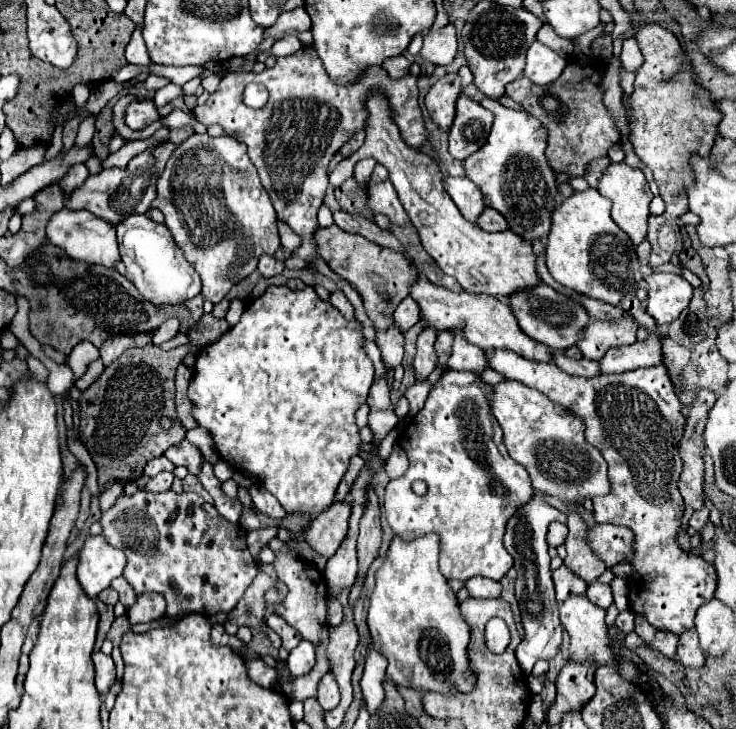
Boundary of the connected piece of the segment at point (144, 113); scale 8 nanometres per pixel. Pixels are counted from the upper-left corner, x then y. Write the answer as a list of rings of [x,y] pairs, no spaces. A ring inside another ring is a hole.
[[[146,99],[146,101],[132,101],[126,107],[126,125],[134,131],[144,129],[146,125],[154,123],[160,119],[160,113],[154,105],[154,99]]]

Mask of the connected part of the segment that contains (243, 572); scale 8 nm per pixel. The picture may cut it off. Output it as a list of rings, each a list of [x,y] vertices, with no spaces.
[[[138,491],[130,497],[120,495],[118,501],[102,513],[100,525],[106,541],[114,547],[120,547],[126,555],[122,577],[138,595],[162,593],[168,603],[168,615],[176,615],[186,609],[200,615],[214,615],[220,611],[228,613],[258,575],[258,565],[246,547],[246,531],[218,515],[216,507],[206,503],[196,493],[176,495],[174,491],[166,491],[154,495],[148,491]]]

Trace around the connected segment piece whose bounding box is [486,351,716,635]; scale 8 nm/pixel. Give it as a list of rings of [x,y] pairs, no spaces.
[[[486,351],[486,355],[488,355],[490,367],[502,373],[506,379],[520,381],[528,387],[542,391],[548,399],[566,407],[568,411],[572,411],[586,423],[586,441],[598,447],[602,457],[608,461],[608,467],[610,467],[608,475],[612,481],[612,493],[592,501],[596,523],[624,525],[634,533],[632,557],[630,557],[630,565],[634,573],[628,583],[630,587],[628,601],[630,601],[632,611],[644,615],[648,623],[656,629],[666,629],[676,635],[684,633],[686,629],[692,629],[698,607],[708,603],[714,597],[716,571],[700,555],[690,555],[684,549],[680,549],[680,543],[676,539],[680,533],[682,515],[684,515],[684,501],[678,491],[678,479],[682,473],[678,443],[686,427],[686,417],[682,413],[684,405],[680,403],[676,395],[668,369],[664,365],[658,365],[658,367],[642,367],[642,369],[626,371],[620,375],[598,375],[592,379],[584,379],[584,377],[572,377],[564,373],[554,363],[528,361],[512,351]]]

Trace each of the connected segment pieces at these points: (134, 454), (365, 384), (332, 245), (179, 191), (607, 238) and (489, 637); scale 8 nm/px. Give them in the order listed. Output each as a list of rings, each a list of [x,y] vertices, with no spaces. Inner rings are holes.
[[[144,345],[144,347],[130,347],[126,349],[114,363],[110,363],[104,373],[94,381],[78,399],[80,405],[80,439],[84,447],[88,449],[92,461],[96,463],[98,469],[98,487],[104,487],[112,479],[116,481],[136,481],[142,477],[144,465],[150,459],[156,459],[164,455],[164,451],[172,445],[178,445],[184,437],[186,431],[182,425],[176,421],[176,411],[174,411],[174,373],[178,363],[186,357],[186,347],[178,347],[172,351],[162,351],[160,345]],[[160,417],[172,417],[174,427],[170,431],[160,429],[158,421]]]
[[[286,285],[268,287],[264,291],[264,295],[260,295],[258,299],[254,299],[250,303],[250,307],[246,307],[246,311],[242,313],[242,319],[236,327],[228,329],[218,341],[214,341],[198,351],[196,363],[194,363],[194,377],[188,387],[188,399],[194,405],[192,417],[196,419],[196,427],[204,427],[212,435],[218,454],[236,471],[242,472],[244,469],[248,473],[254,473],[262,481],[262,485],[280,501],[280,505],[286,511],[304,511],[306,515],[322,513],[324,509],[328,509],[334,503],[334,493],[336,493],[336,487],[338,487],[342,475],[348,469],[348,461],[350,461],[350,457],[358,455],[358,445],[362,443],[360,435],[358,435],[354,413],[358,411],[358,407],[362,403],[366,403],[370,385],[374,381],[374,365],[372,365],[370,357],[366,355],[366,351],[362,349],[362,341],[364,341],[364,335],[362,335],[360,323],[356,319],[352,319],[352,321],[344,319],[340,315],[340,311],[334,311],[334,307],[330,307],[328,301],[322,301],[312,287],[304,287],[302,291],[292,291]]]
[[[338,225],[330,227],[318,227],[314,233],[314,243],[316,243],[316,253],[330,265],[334,273],[344,277],[352,287],[358,289],[368,317],[374,321],[374,327],[386,327],[386,305],[390,303],[390,311],[410,295],[412,285],[420,279],[418,269],[414,263],[404,253],[398,253],[388,247],[380,247],[362,235],[354,235],[348,231],[342,231]]]
[[[194,133],[182,145],[178,145],[158,177],[158,193],[152,201],[152,207],[158,207],[164,213],[164,223],[172,233],[172,239],[178,243],[186,259],[194,265],[204,281],[200,295],[212,303],[222,301],[240,279],[248,277],[258,267],[258,257],[262,253],[274,255],[280,247],[276,211],[258,179],[256,167],[248,159],[246,145],[234,137],[210,137]]]
[[[586,189],[586,191],[576,191],[572,193],[568,199],[564,199],[552,213],[552,229],[546,241],[546,265],[550,275],[564,285],[566,289],[590,297],[590,299],[598,299],[610,305],[618,305],[622,295],[634,293],[642,283],[642,271],[640,271],[640,261],[638,255],[634,251],[634,243],[630,241],[630,237],[616,227],[616,223],[610,217],[610,199],[602,197],[596,189]]]
[[[490,619],[486,625],[486,645],[490,647],[490,651],[502,653],[508,647],[508,641],[510,633],[506,623],[502,623],[502,619]]]

